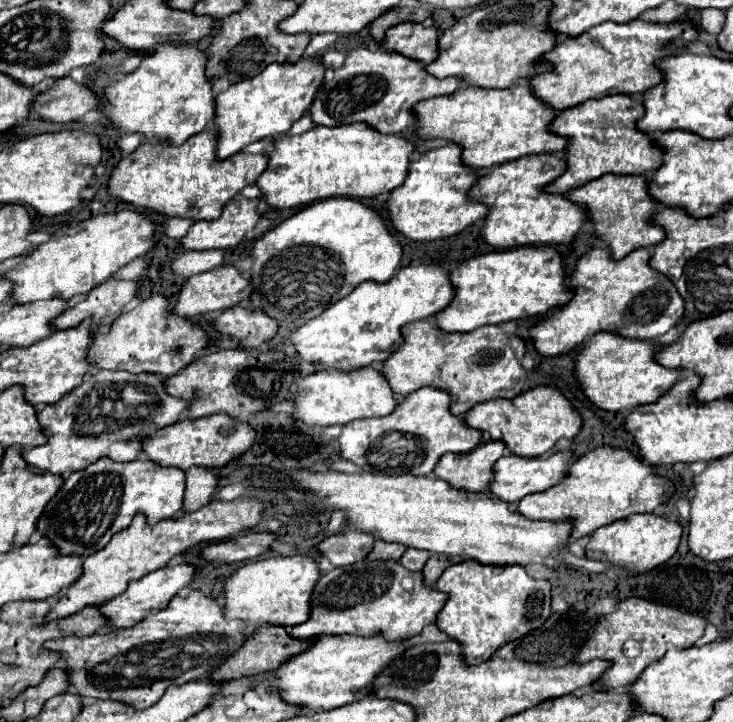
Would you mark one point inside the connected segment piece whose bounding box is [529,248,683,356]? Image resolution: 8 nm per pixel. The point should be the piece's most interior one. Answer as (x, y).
(626, 296)

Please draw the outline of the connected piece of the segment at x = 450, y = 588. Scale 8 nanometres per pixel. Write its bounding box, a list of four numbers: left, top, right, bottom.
[435,560,551,664]

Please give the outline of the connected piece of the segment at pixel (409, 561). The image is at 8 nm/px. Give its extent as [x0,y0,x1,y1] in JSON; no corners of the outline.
[399,548,429,570]

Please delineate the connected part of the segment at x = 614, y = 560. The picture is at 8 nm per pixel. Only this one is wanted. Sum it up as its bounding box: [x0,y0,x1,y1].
[587,514,683,572]

